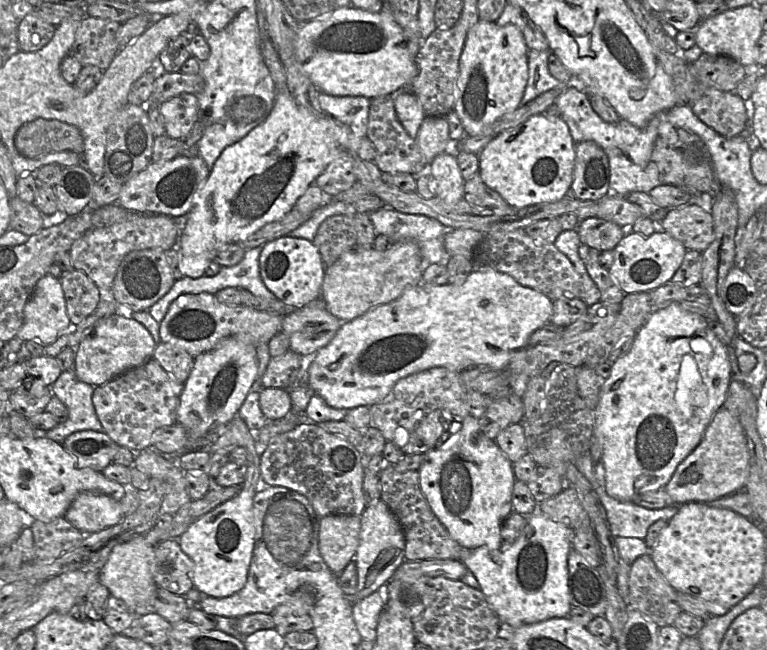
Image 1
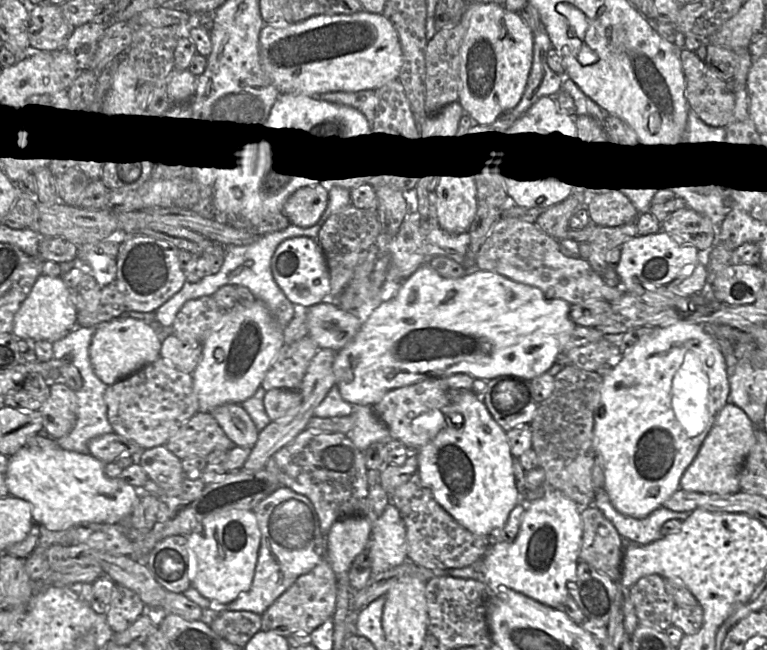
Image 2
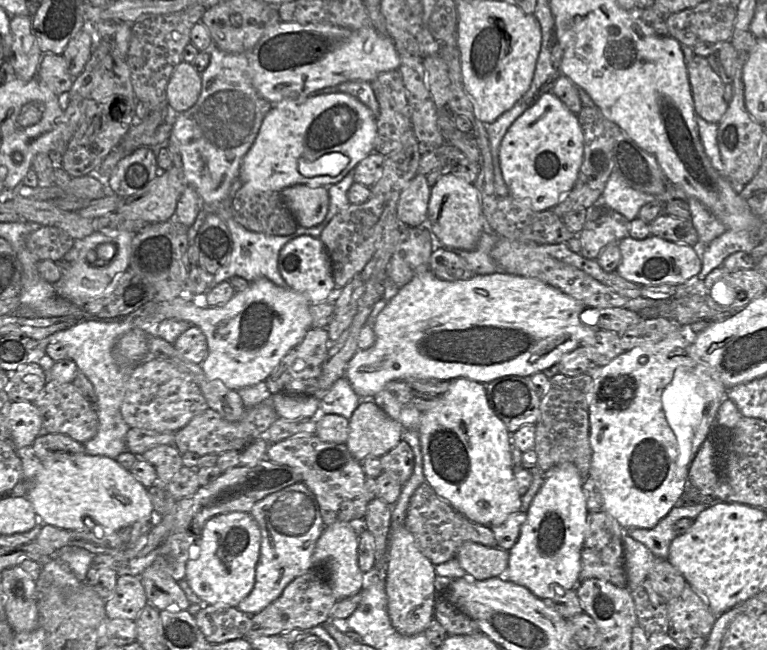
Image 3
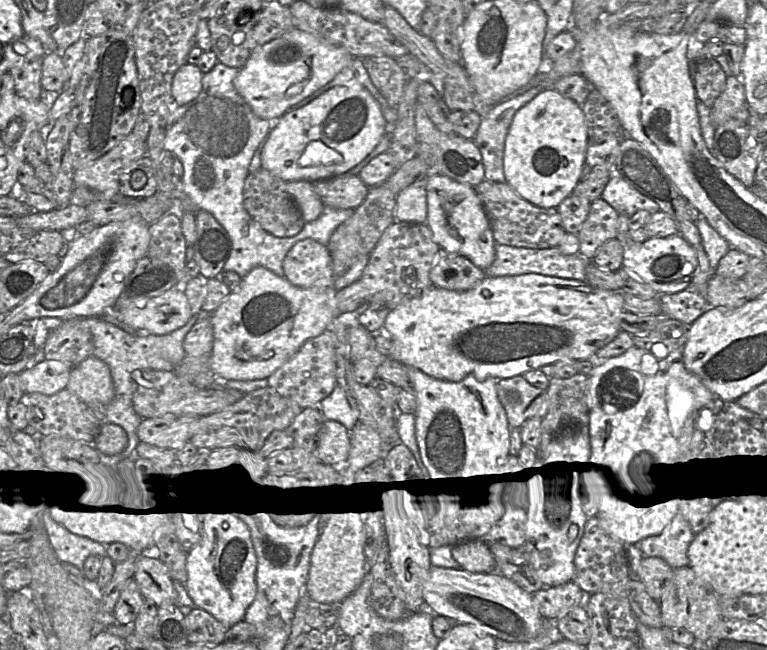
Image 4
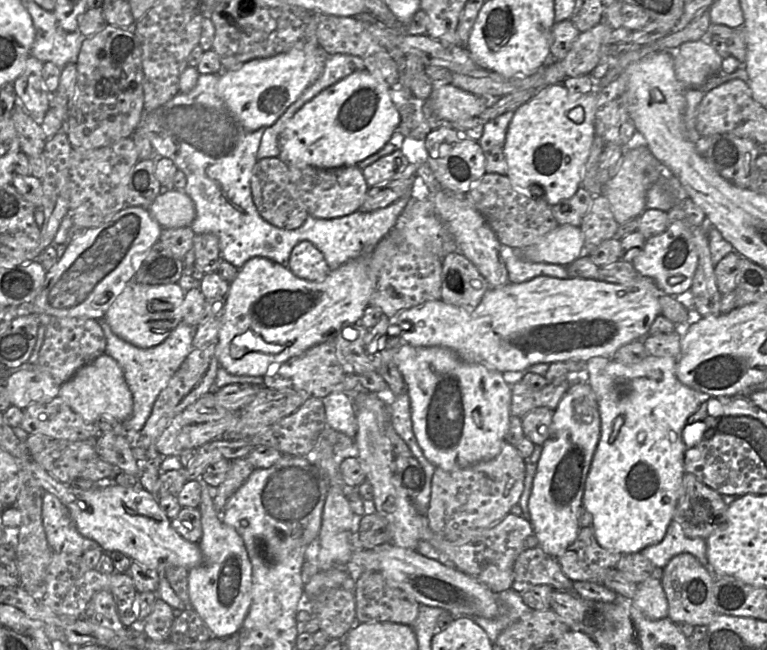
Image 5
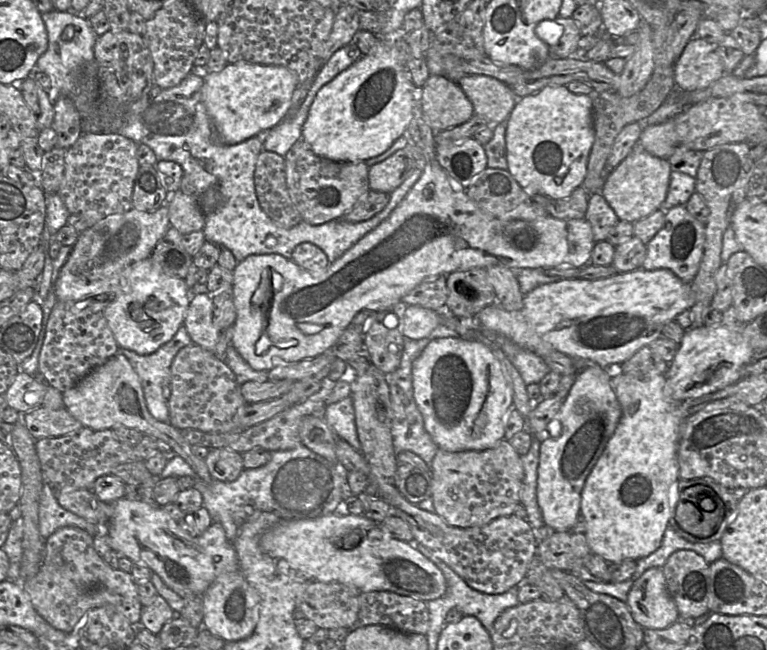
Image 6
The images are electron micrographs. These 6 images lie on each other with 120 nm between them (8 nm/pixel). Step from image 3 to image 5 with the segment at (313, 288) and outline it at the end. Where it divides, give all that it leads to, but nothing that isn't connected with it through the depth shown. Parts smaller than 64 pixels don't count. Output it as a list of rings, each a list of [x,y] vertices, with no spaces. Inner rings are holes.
[[[309,241],[292,249],[288,267],[295,276],[308,281],[322,281],[330,272],[323,253]]]

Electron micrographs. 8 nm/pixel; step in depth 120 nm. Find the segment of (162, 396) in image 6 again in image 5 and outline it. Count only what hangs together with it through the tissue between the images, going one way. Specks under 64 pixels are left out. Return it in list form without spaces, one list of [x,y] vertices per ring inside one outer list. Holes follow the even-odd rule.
[[[103,318],[98,321],[106,338],[104,354],[114,358],[121,366],[124,378],[133,396],[132,415],[123,422],[123,425],[127,430],[131,447],[138,447],[136,441],[139,432],[145,426],[156,398],[167,386],[188,354],[195,349],[192,345],[194,328],[181,321],[162,343],[150,348],[139,348],[117,336]]]

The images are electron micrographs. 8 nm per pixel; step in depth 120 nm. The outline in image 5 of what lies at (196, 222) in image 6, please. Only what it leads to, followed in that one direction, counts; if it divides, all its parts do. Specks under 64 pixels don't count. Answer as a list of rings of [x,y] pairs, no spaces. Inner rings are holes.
[[[175,189],[162,191],[148,211],[162,228],[190,227],[196,217],[193,200]]]

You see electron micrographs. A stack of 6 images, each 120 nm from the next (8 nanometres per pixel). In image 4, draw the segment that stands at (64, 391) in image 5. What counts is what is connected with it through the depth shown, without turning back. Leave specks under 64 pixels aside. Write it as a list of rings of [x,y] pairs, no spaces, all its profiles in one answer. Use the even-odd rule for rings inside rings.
[[[94,356],[71,368],[67,389],[86,404],[95,401],[107,405],[115,394],[109,366]]]

